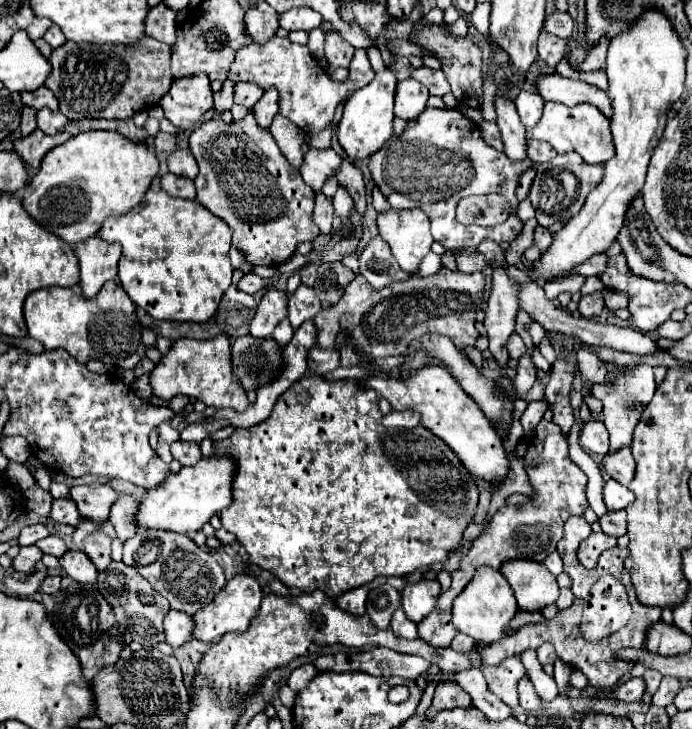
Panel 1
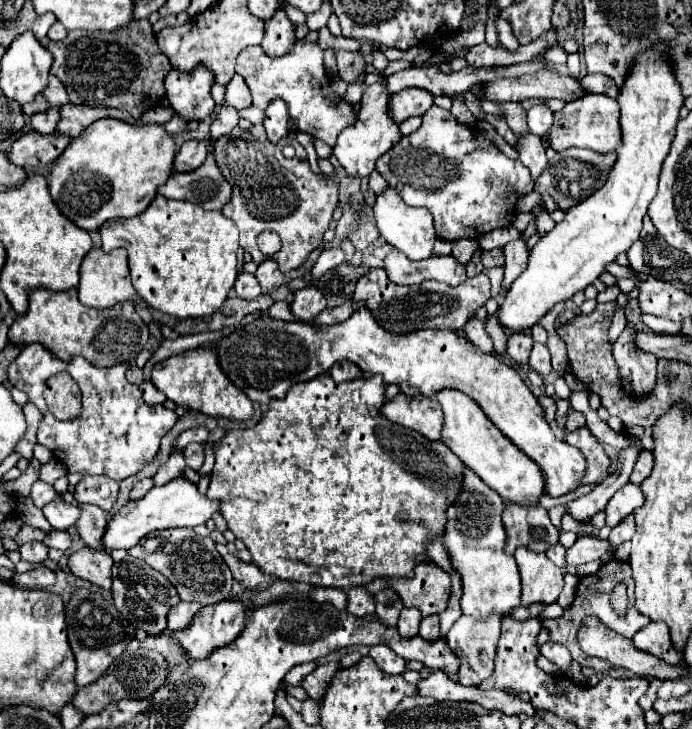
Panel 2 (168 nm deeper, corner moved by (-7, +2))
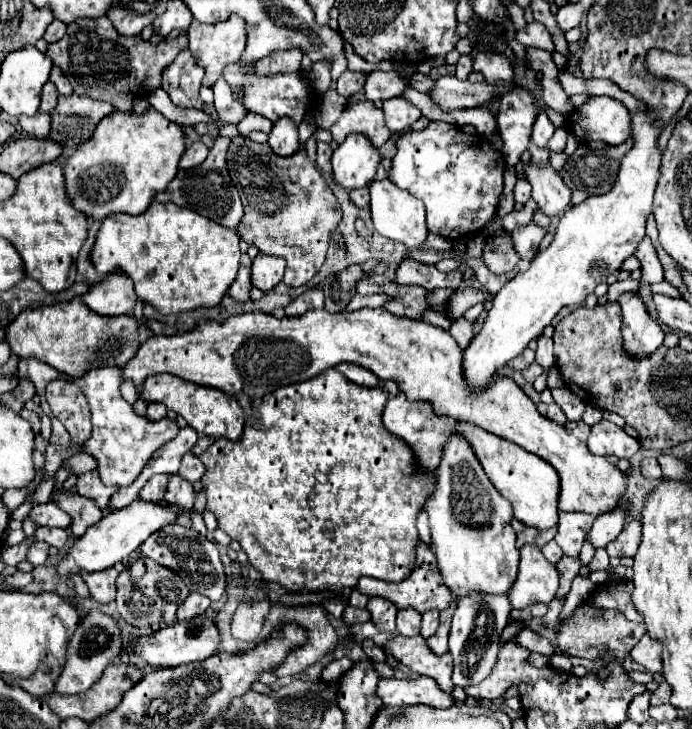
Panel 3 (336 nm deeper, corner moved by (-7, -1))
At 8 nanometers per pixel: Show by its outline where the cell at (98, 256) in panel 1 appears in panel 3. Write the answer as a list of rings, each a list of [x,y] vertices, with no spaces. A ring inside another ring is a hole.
[[[111,272],[103,280],[89,284],[81,302],[101,316],[119,316],[133,310],[137,294],[133,280],[127,274]]]

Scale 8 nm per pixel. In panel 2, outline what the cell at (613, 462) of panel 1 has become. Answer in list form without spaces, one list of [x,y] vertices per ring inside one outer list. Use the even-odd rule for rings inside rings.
[[[651,451],[639,453],[637,463],[633,467],[633,473],[631,473],[631,483],[641,485],[643,479],[647,479],[647,475],[651,475],[651,471],[653,471],[653,455],[651,455]]]

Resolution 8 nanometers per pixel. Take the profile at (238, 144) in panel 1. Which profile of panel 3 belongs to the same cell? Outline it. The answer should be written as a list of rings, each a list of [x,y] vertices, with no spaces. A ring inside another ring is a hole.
[[[237,134],[231,138],[231,146],[227,150],[227,170],[229,170],[233,184],[237,186],[239,194],[241,194],[241,202],[243,202],[243,210],[245,210],[245,214],[237,226],[239,238],[245,240],[249,246],[251,244],[257,246],[259,252],[263,252],[263,254],[273,254],[273,256],[285,258],[287,268],[285,268],[283,282],[287,286],[303,286],[305,282],[309,282],[319,272],[319,268],[325,260],[325,252],[329,246],[329,234],[341,222],[341,208],[337,204],[333,190],[323,180],[321,172],[307,160],[305,148],[299,146],[299,150],[293,156],[283,158],[283,156],[277,156],[269,148],[269,144],[257,144],[253,140],[249,140],[247,136]]]

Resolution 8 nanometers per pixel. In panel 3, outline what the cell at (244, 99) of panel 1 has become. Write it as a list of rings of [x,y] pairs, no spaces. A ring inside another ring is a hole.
[[[219,78],[219,82],[215,82],[213,92],[215,92],[215,110],[217,110],[219,120],[223,124],[235,124],[235,122],[239,122],[239,120],[245,118],[247,108],[235,96],[235,92],[225,82],[225,78]]]

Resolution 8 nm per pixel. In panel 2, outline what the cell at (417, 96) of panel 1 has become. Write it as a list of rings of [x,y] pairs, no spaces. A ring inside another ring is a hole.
[[[403,89],[389,97],[389,117],[399,125],[409,117],[423,115],[433,105],[431,93],[423,89]]]

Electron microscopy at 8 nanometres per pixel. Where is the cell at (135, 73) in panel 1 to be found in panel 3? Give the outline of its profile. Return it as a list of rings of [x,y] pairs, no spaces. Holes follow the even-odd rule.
[[[81,18],[67,26],[65,36],[59,42],[49,44],[47,56],[57,68],[63,70],[73,92],[93,100],[113,104],[121,112],[131,112],[133,100],[147,98],[161,86],[163,70],[175,60],[175,56],[187,48],[187,38],[177,36],[173,40],[153,46],[143,36],[123,36],[115,30],[109,18]]]

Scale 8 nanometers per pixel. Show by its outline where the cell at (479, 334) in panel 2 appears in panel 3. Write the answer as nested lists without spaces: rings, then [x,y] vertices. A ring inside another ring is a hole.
[[[457,318],[453,324],[451,324],[451,328],[449,328],[449,334],[457,340],[457,344],[465,350],[469,344],[471,344],[471,340],[473,340],[473,322],[469,322],[467,318]]]

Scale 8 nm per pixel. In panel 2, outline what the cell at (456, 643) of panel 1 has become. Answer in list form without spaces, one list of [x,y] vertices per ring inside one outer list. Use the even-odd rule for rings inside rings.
[[[461,615],[453,627],[447,633],[449,647],[457,653],[461,667],[459,667],[459,683],[461,685],[479,685],[483,679],[487,679],[493,673],[493,659],[495,659],[495,647],[501,635],[501,615],[489,615],[487,619],[469,619],[469,615]]]

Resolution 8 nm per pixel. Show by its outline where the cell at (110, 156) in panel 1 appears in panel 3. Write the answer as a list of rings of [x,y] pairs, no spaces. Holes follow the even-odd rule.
[[[151,108],[143,116],[113,112],[105,116],[93,136],[69,156],[63,168],[67,198],[79,212],[99,222],[113,212],[143,214],[155,194],[163,192],[175,178],[183,150],[183,130],[157,110]]]

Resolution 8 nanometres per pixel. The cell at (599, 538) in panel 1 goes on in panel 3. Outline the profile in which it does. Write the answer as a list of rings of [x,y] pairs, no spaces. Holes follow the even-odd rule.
[[[563,556],[555,566],[557,566],[559,576],[561,576],[561,586],[559,586],[559,590],[557,590],[557,598],[565,598],[565,596],[567,596],[567,592],[569,592],[569,588],[571,588],[573,578],[581,572],[583,564],[581,564],[581,560],[579,560],[579,558]]]

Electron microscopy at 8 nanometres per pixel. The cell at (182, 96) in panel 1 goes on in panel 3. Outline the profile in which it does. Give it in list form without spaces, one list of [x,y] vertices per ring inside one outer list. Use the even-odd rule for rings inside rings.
[[[185,48],[181,54],[163,70],[163,90],[169,94],[175,106],[179,108],[197,108],[203,110],[205,102],[199,96],[205,70],[195,64],[191,52]]]

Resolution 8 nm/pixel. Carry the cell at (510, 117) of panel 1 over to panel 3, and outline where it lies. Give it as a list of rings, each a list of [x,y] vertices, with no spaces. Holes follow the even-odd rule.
[[[529,160],[523,164],[523,174],[533,186],[531,198],[547,216],[557,216],[565,212],[571,202],[571,190],[563,184],[551,164],[535,164]]]

